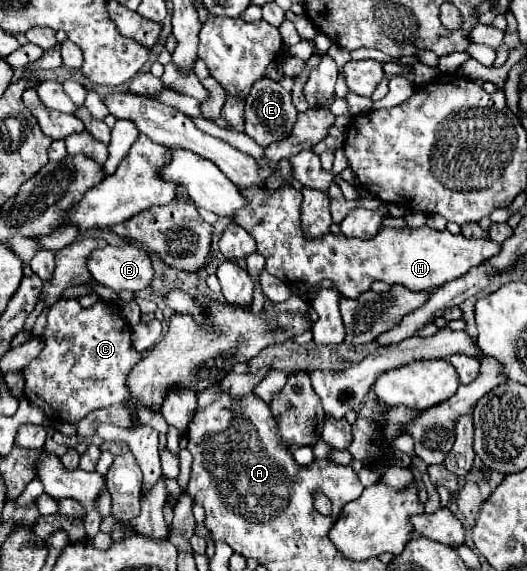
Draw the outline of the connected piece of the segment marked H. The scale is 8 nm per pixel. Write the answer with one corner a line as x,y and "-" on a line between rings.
248,187
244,189
244,195
248,197
250,205
236,211
232,217
234,223
242,225
254,239
256,239
256,251
266,257
266,271
274,277
278,277
284,283
312,283
318,285
322,281
334,283
344,297
358,297
360,293
368,291
372,281
386,281
390,285
400,283
406,285
412,291
426,291
432,293
436,287
442,287
444,283
468,273
472,267
478,267
486,263
488,259
496,257
500,253
500,243
492,243
492,239
468,239
462,233
452,235
450,231
434,231
430,227
420,227
420,229
390,229
382,227
374,239
356,239
356,237
346,237
342,233
332,235
326,233
324,237
318,239
306,239
300,231
300,203
302,203
302,193
296,191
294,187
280,187
276,191
264,191
258,187

